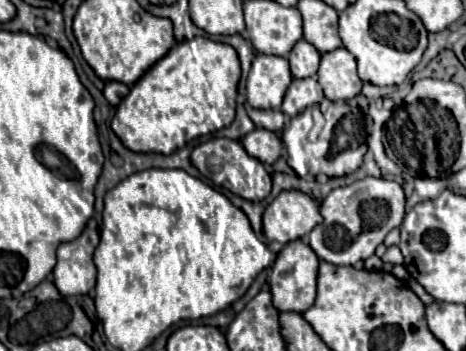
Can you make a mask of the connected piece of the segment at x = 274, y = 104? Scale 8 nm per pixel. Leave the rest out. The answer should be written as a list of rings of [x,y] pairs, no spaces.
[[[258,53],[248,75],[248,103],[258,109],[280,109],[282,97],[292,81],[288,59]]]

